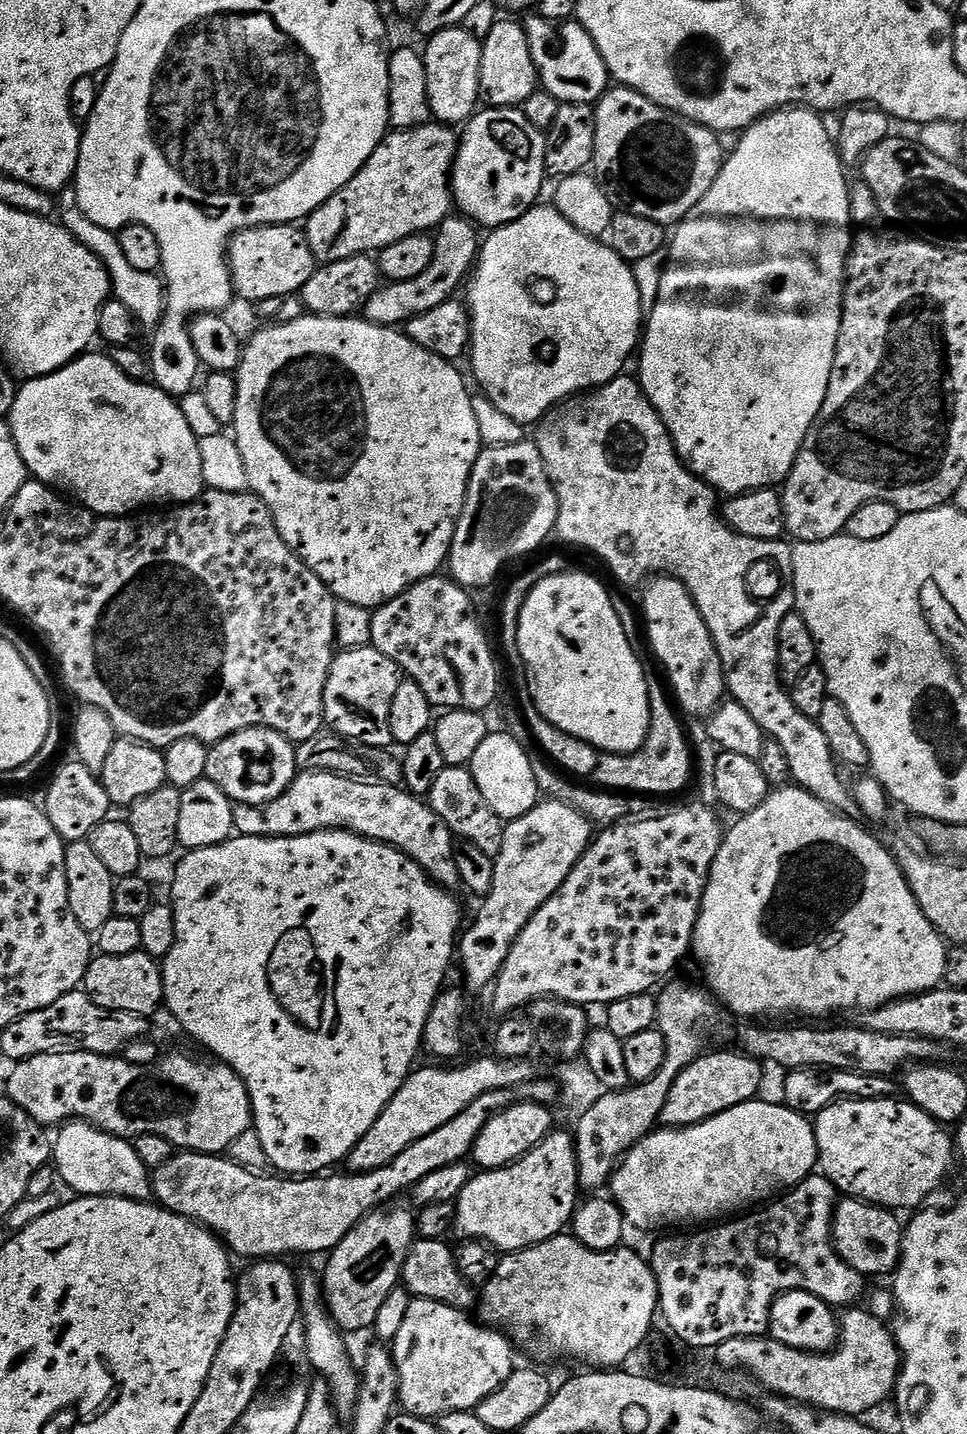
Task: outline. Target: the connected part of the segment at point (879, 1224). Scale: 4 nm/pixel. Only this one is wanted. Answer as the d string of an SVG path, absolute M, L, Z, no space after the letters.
M844 1198L835 1205L832 1213L832 1244L836 1248L837 1254L854 1270L858 1270L866 1278L872 1276L884 1276L895 1273L900 1265L900 1251L904 1241L904 1228L895 1211L882 1208L879 1204L868 1204L865 1200L855 1198Z

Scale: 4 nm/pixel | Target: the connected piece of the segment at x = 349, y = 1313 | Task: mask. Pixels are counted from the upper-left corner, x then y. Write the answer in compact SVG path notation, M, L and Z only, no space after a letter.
M391 1208L369 1214L362 1222L358 1222L358 1226L354 1226L354 1230L350 1230L350 1234L346 1234L346 1238L342 1238L337 1248L327 1253L328 1265L325 1266L324 1272L322 1271L324 1303L336 1327L345 1333L360 1332L363 1328L371 1329L374 1318L378 1318L378 1310L382 1307L382 1302L386 1302L390 1290L394 1290L401 1283L404 1263L417 1239L416 1217L404 1208Z

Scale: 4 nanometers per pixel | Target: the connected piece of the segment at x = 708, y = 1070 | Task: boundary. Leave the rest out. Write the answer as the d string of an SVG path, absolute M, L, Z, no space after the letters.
M739 1050L710 1052L701 1054L693 1064L686 1066L686 1070L678 1074L674 1086L670 1086L670 1098L666 1098L659 1119L663 1127L689 1128L761 1095L760 1087L764 1084L766 1071L761 1061L745 1056Z

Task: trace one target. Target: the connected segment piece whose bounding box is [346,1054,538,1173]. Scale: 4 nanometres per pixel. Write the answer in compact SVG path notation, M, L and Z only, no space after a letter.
M487 1055L481 1060L470 1061L465 1068L452 1068L456 1066L417 1067L412 1075L406 1078L398 1094L390 1098L378 1122L374 1122L374 1126L370 1126L366 1134L362 1134L358 1146L350 1150L346 1161L347 1171L354 1173L378 1170L386 1166L386 1162L394 1162L394 1158L398 1158L398 1154L402 1154L406 1146L414 1146L418 1138L426 1138L426 1134L434 1134L438 1126L446 1126L450 1118L458 1118L458 1114L462 1114L462 1110L466 1110L470 1102L474 1102L476 1098L482 1098L482 1094L490 1094L490 1090L499 1088L517 1088L537 1079L538 1072L531 1064L533 1062L531 1059L502 1060L495 1055Z

